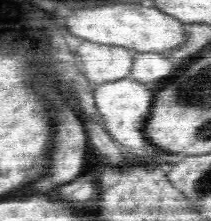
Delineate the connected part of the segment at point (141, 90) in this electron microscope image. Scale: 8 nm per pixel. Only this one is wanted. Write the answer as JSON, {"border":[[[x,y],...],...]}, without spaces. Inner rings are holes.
{"border":[[[130,76],[121,80],[107,82],[97,85],[94,89],[95,103],[97,110],[105,121],[105,129],[111,133],[111,138],[123,144],[127,151],[137,156],[155,156],[155,153],[162,153],[159,146],[155,146],[151,140],[144,137],[144,128],[152,117],[152,106],[155,105],[155,91],[149,89],[145,82],[133,80]]]}

